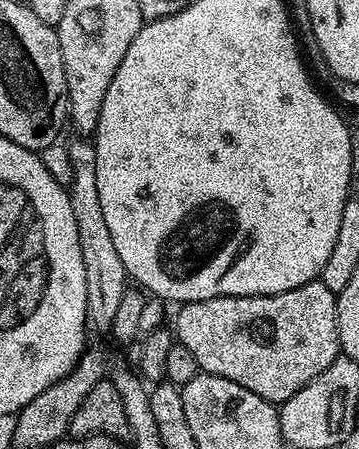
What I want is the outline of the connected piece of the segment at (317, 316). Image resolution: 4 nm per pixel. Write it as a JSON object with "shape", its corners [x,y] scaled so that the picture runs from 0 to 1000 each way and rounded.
{"shape":[[[883,624],[758,661],[596,661],[524,670],[496,682],[482,742],[496,766],[526,773],[563,829],[638,844],[741,893],[786,898],[827,880],[850,853],[883,844],[916,808],[947,795],[936,668],[936,653],[916,648],[897,624]]]}

